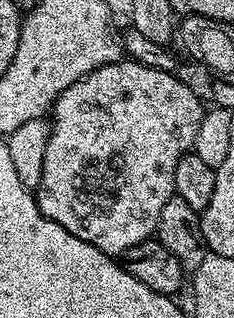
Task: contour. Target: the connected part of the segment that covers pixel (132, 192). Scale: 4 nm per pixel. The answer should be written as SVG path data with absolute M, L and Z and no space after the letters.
M124 58L116 64L102 64L97 70L93 70L85 78L73 82L69 90L65 90L55 99L54 105L49 113L50 132L48 134L48 145L45 146L44 165L41 168L41 178L38 187L34 189L35 201L45 214L57 226L65 226L73 238L81 238L81 242L89 242L89 246L97 246L106 256L112 258L122 257L129 246L137 246L137 242L150 240L156 235L155 227L161 218L161 210L165 202L175 195L175 175L177 174L177 162L187 155L195 147L197 138L197 126L201 126L201 118L205 111L205 104L199 101L199 96L183 80L178 80L175 72L165 70L153 70L153 66L139 64L136 60Z

